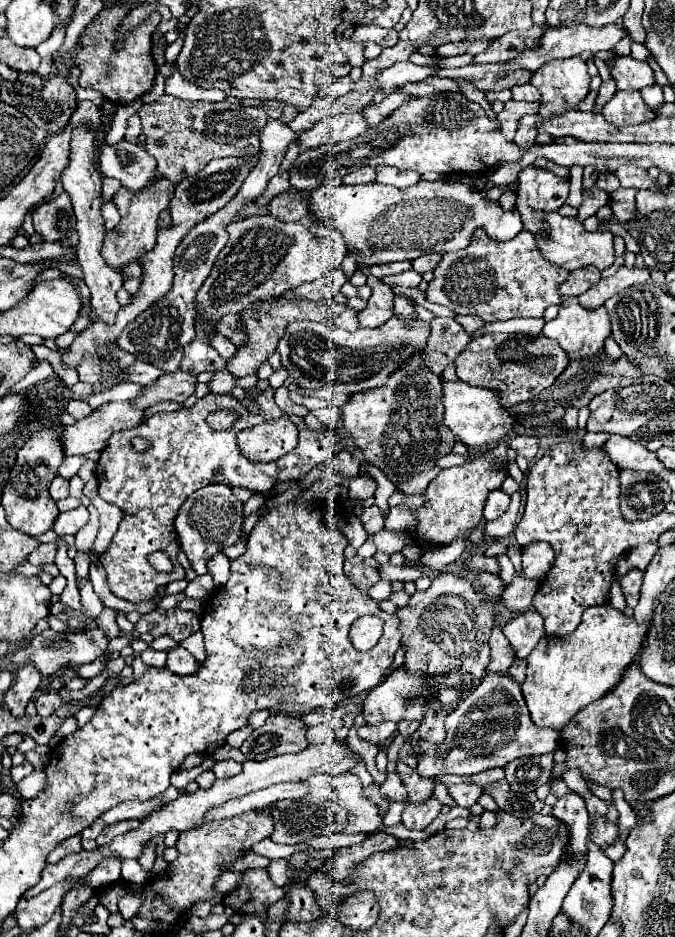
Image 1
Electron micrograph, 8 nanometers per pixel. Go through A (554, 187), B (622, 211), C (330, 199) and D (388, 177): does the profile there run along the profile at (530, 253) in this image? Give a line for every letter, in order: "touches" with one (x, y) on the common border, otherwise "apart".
A: touches (529, 232)
B: apart
C: touches (487, 236)
D: apart

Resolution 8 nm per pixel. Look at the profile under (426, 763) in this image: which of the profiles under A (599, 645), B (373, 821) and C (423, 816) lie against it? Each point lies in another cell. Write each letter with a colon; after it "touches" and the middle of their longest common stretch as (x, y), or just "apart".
A: touches (530, 714)
B: apart
C: apart

